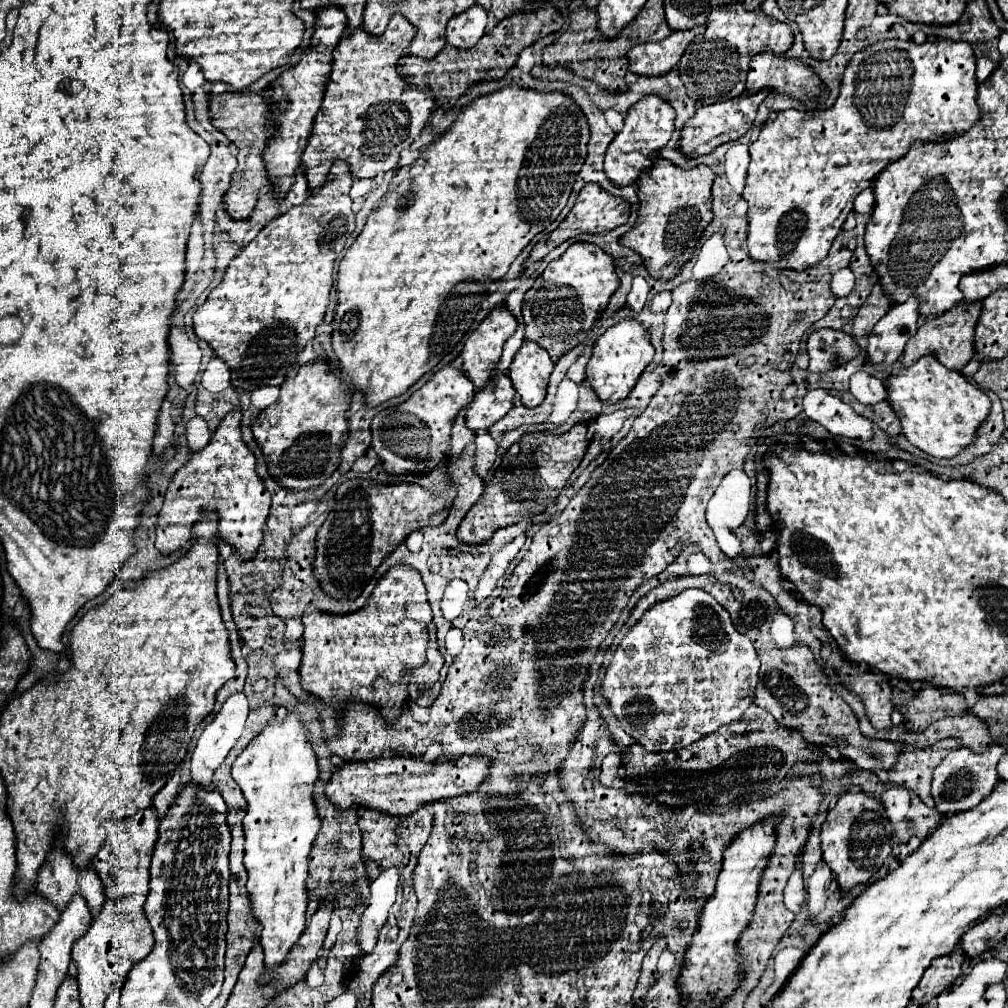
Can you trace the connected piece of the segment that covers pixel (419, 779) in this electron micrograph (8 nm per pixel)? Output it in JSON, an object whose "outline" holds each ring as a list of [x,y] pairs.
{"outline":[[[398,754],[380,756],[362,762],[348,762],[346,766],[338,768],[330,778],[326,786],[326,796],[340,810],[346,810],[352,804],[356,804],[390,816],[408,816],[430,802],[446,800],[452,796],[478,790],[484,778],[488,778],[492,762],[494,760],[488,756],[480,756],[480,758],[460,756],[456,760],[428,762],[422,756],[406,758]]]}

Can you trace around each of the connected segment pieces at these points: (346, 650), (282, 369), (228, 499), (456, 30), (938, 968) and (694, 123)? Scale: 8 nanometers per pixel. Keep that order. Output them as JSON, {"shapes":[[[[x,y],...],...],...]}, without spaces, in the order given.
{"shapes":[[[[406,564],[392,566],[374,586],[370,604],[350,614],[326,614],[314,606],[306,606],[302,614],[304,638],[302,638],[302,688],[320,696],[330,706],[342,708],[346,700],[362,700],[378,706],[384,716],[396,720],[402,704],[410,698],[408,684],[414,682],[420,690],[432,688],[438,680],[438,672],[444,666],[442,652],[438,648],[436,624],[432,620],[432,608],[426,598],[422,576],[416,568]]],[[[334,162],[326,184],[310,194],[304,204],[292,206],[288,212],[268,222],[258,236],[230,260],[222,282],[208,294],[206,302],[196,308],[192,318],[194,332],[230,366],[232,386],[242,390],[256,390],[268,384],[280,386],[298,370],[298,354],[308,340],[314,338],[314,330],[326,314],[334,284],[334,262],[344,250],[348,236],[354,232],[352,198],[348,194],[350,186],[352,172],[348,162]]],[[[238,408],[230,410],[212,434],[208,446],[198,452],[190,452],[186,464],[172,476],[156,524],[156,548],[160,552],[170,554],[178,550],[190,540],[190,528],[200,522],[206,512],[216,510],[220,538],[230,542],[242,560],[248,560],[256,554],[268,518],[270,492],[266,490],[262,478],[258,478],[256,456],[242,440],[240,420],[242,412]]],[[[480,4],[470,6],[462,14],[450,18],[446,28],[446,40],[456,48],[474,46],[486,32],[486,12]]],[[[962,946],[954,948],[950,954],[936,958],[930,968],[924,972],[920,984],[914,988],[912,1000],[918,1006],[928,1004],[934,996],[938,996],[940,992],[944,992],[958,976],[960,976],[960,966],[964,962],[964,952]]],[[[760,90],[758,94],[742,94],[738,98],[732,98],[732,100],[726,100],[726,102],[716,102],[716,104],[710,104],[710,106],[702,106],[696,110],[696,114],[684,124],[682,128],[682,134],[680,134],[680,150],[690,156],[690,158],[696,158],[692,154],[708,154],[710,150],[714,150],[716,146],[724,144],[724,142],[730,142],[730,140],[738,140],[740,136],[744,136],[748,132],[748,128],[752,126],[754,122],[754,116],[756,116],[756,110],[758,110],[758,102],[762,102],[766,96],[768,96],[770,90]]]]}

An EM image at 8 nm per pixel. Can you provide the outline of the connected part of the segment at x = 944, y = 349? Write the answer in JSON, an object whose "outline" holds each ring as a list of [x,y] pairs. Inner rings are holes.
{"outline":[[[974,302],[974,304],[968,304],[966,310],[958,310],[958,306],[954,306],[946,314],[940,314],[928,322],[924,322],[906,344],[906,350],[902,356],[902,366],[910,366],[920,356],[934,352],[946,368],[960,370],[974,356],[974,330],[976,330],[980,312],[982,312],[982,302]]]}

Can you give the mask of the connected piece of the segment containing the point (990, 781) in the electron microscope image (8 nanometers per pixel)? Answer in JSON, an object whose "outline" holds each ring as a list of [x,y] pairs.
{"outline":[[[992,744],[982,754],[974,754],[966,746],[950,752],[940,762],[940,766],[934,770],[932,796],[934,796],[934,802],[936,802],[936,810],[942,812],[942,814],[948,814],[948,812],[956,814],[956,812],[970,810],[970,808],[978,806],[990,794],[990,790],[994,790],[996,782],[1000,780],[996,764],[1004,754],[1006,754],[1006,746],[1002,746],[1002,744]]]}

